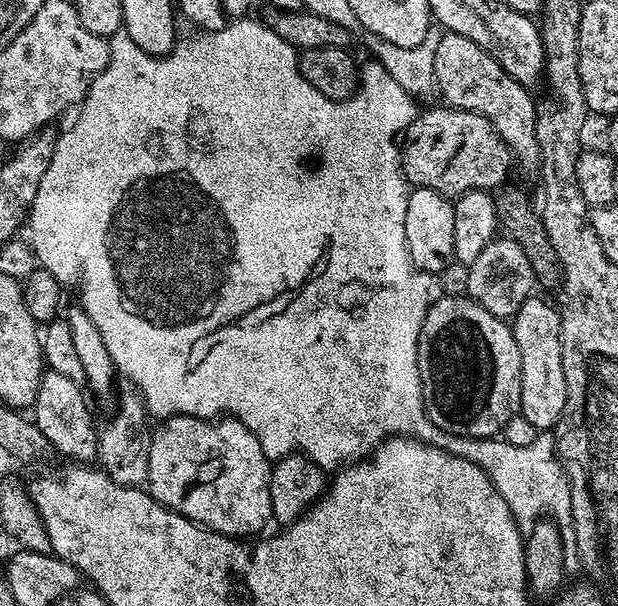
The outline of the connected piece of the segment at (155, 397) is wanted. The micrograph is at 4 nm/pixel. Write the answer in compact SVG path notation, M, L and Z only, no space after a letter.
M233 18L226 23L224 28L217 31L197 30L195 32L197 35L190 36L188 43L177 42L175 47L166 55L151 55L143 52L124 29L111 36L106 69L84 94L84 102L79 104L78 110L75 112L77 115L76 120L72 123L72 128L69 131L64 129L59 132L59 139L54 145L50 167L43 174L42 183L38 186L37 196L34 197L30 214L27 216L26 227L32 230L30 246L35 255L35 262L50 273L54 273L54 277L61 285L76 283L80 279L79 306L83 307L85 313L90 317L90 321L94 321L94 325L98 327L98 333L102 333L102 341L106 341L106 349L110 349L110 357L114 361L117 372L123 378L125 375L133 383L129 384L135 388L140 398L143 399L149 416L195 415L198 419L209 421L215 420L217 417L231 417L242 421L242 425L246 425L246 429L250 429L254 433L254 437L258 437L258 445L262 445L262 453L266 453L266 457L270 461L284 459L287 455L296 452L313 459L326 473L335 472L341 467L347 467L350 463L367 459L386 439L393 437L417 439L419 443L428 443L432 447L440 447L444 451L449 451L451 455L457 455L466 461L474 461L474 465L478 465L490 477L490 481L498 489L498 493L502 493L502 501L506 501L506 505L510 505L510 513L515 517L521 528L531 529L536 524L537 519L545 513L550 513L551 518L560 527L560 536L565 548L575 548L576 534L574 533L574 517L570 505L568 477L563 466L558 462L556 441L551 434L537 434L536 440L525 447L510 445L500 437L471 439L461 435L451 435L442 429L438 429L438 425L434 425L434 421L430 421L430 417L426 413L424 394L422 393L422 377L418 373L418 337L426 313L442 297L442 290L440 291L441 276L431 271L417 271L408 252L408 246L406 245L406 205L410 194L410 184L404 177L404 170L400 168L400 143L398 142L404 131L416 120L418 114L417 100L410 93L406 93L406 89L402 89L402 85L398 85L398 81L394 81L394 77L390 77L390 73L386 73L386 69L375 57L369 58L369 63L361 62L359 64L360 81L356 92L351 97L348 99L326 97L322 93L318 93L318 89L314 89L314 85L310 85L310 81L306 81L306 77L300 72L300 57L297 49L283 40L267 22L259 23L256 19L248 18Z

